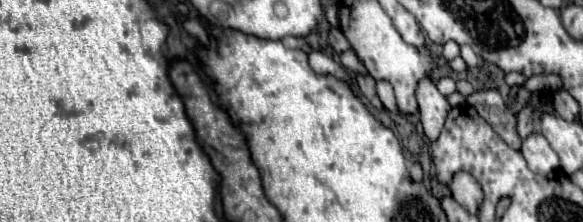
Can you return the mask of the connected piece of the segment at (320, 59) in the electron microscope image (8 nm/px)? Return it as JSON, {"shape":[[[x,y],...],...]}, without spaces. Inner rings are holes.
{"shape":[[[312,51],[310,53],[310,67],[316,73],[330,73],[330,75],[334,75],[338,79],[344,79],[344,81],[348,79],[346,69],[340,63],[336,63],[334,59],[330,59],[328,55],[324,55],[322,51]]]}

